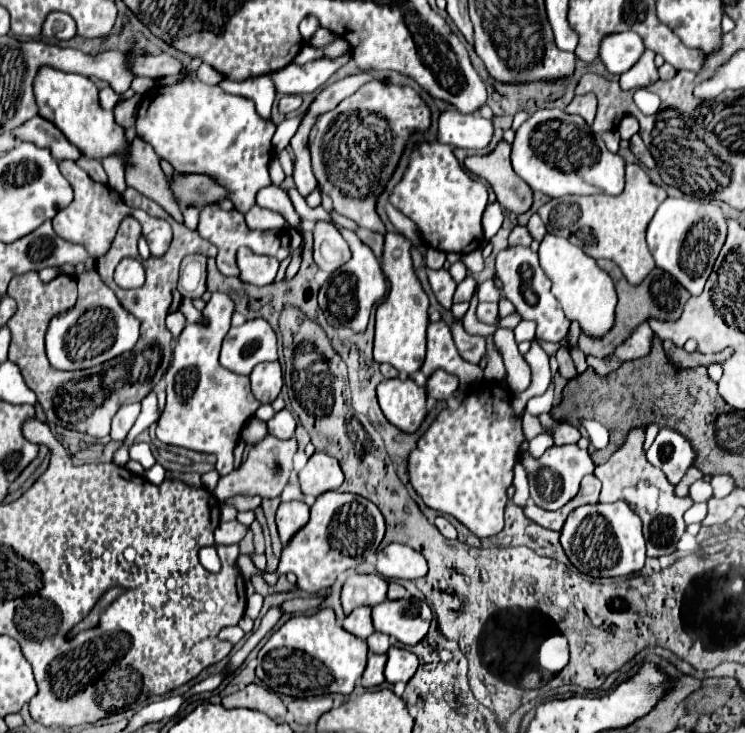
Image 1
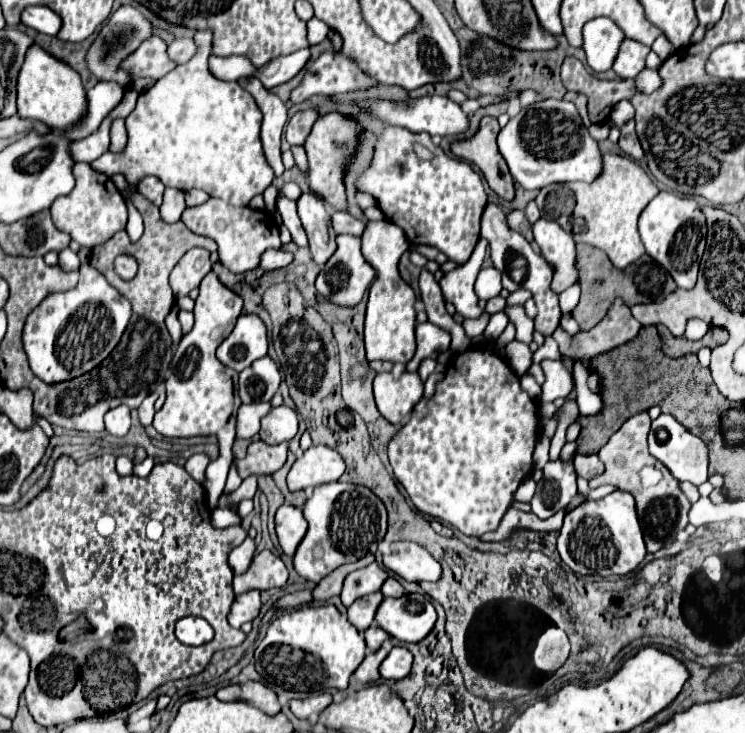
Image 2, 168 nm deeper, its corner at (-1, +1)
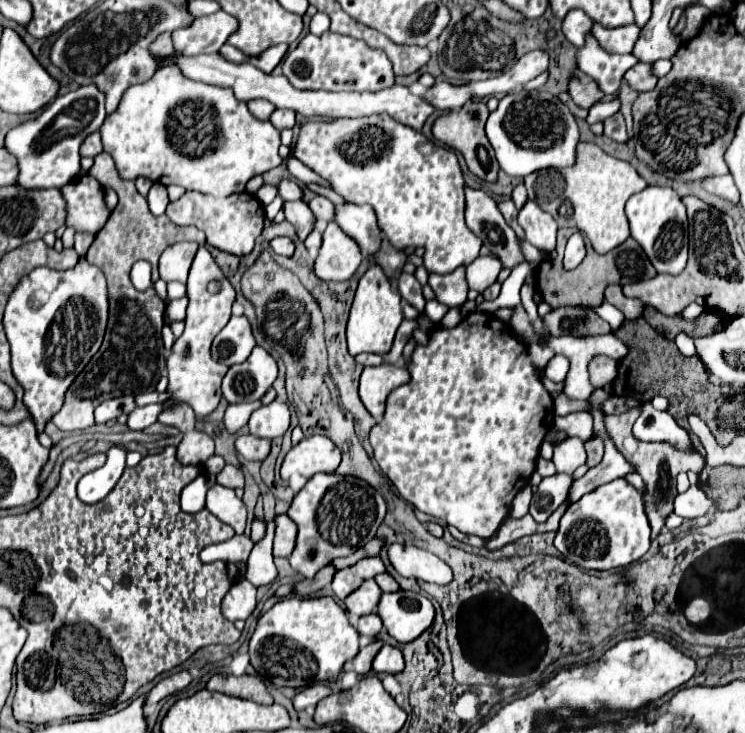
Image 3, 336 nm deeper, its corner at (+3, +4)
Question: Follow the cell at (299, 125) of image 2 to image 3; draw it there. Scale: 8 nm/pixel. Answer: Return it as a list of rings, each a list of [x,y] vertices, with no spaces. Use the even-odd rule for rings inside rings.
[[[276,109],[270,117],[270,123],[276,127],[276,129],[292,129],[296,125],[296,117],[292,111],[288,109]]]

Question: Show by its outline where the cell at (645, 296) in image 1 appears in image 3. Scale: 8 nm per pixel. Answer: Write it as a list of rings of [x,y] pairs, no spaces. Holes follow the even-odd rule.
[[[572,229],[558,231],[558,245],[556,245],[558,257],[548,263],[546,275],[542,275],[542,273],[538,275],[538,291],[540,291],[542,299],[546,303],[550,303],[554,309],[558,309],[558,307],[600,307],[602,299],[604,299],[604,289],[608,285],[614,285],[614,283],[628,285],[628,283],[636,283],[644,277],[646,279],[656,277],[656,269],[652,267],[646,253],[634,239],[628,239],[626,243],[622,243],[620,247],[616,247],[614,251],[610,251],[606,255],[598,255],[592,249],[592,245],[586,243],[588,255],[582,261],[582,265],[576,267],[574,271],[564,271],[562,257],[564,257],[564,247],[566,247],[566,241],[570,239],[570,235],[572,235]]]

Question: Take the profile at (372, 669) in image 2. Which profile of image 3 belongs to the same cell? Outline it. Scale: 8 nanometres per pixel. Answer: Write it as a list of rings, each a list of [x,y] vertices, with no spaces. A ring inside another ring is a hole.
[[[380,639],[372,641],[370,645],[362,647],[360,653],[358,653],[358,655],[350,661],[350,665],[346,665],[346,667],[352,669],[352,671],[356,671],[358,675],[368,675],[368,673],[372,671],[372,661],[374,661],[376,653],[380,651],[380,647],[382,647],[382,641],[380,641]]]

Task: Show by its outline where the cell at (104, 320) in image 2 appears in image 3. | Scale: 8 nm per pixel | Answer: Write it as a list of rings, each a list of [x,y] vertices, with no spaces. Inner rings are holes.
[[[79,259],[78,265],[68,271],[54,271],[48,267],[38,267],[28,273],[14,293],[8,299],[4,313],[4,329],[10,341],[12,351],[12,371],[14,377],[24,387],[24,403],[30,409],[32,421],[36,423],[38,433],[44,431],[44,425],[50,417],[62,407],[64,393],[76,375],[86,367],[92,355],[100,349],[108,325],[108,287],[104,273],[90,265],[86,259]]]

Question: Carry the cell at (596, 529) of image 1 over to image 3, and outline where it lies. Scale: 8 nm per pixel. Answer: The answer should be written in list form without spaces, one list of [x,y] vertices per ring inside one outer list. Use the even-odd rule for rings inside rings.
[[[616,479],[586,493],[562,515],[554,547],[582,569],[608,571],[638,561],[650,547],[650,525],[640,491],[624,479]]]

